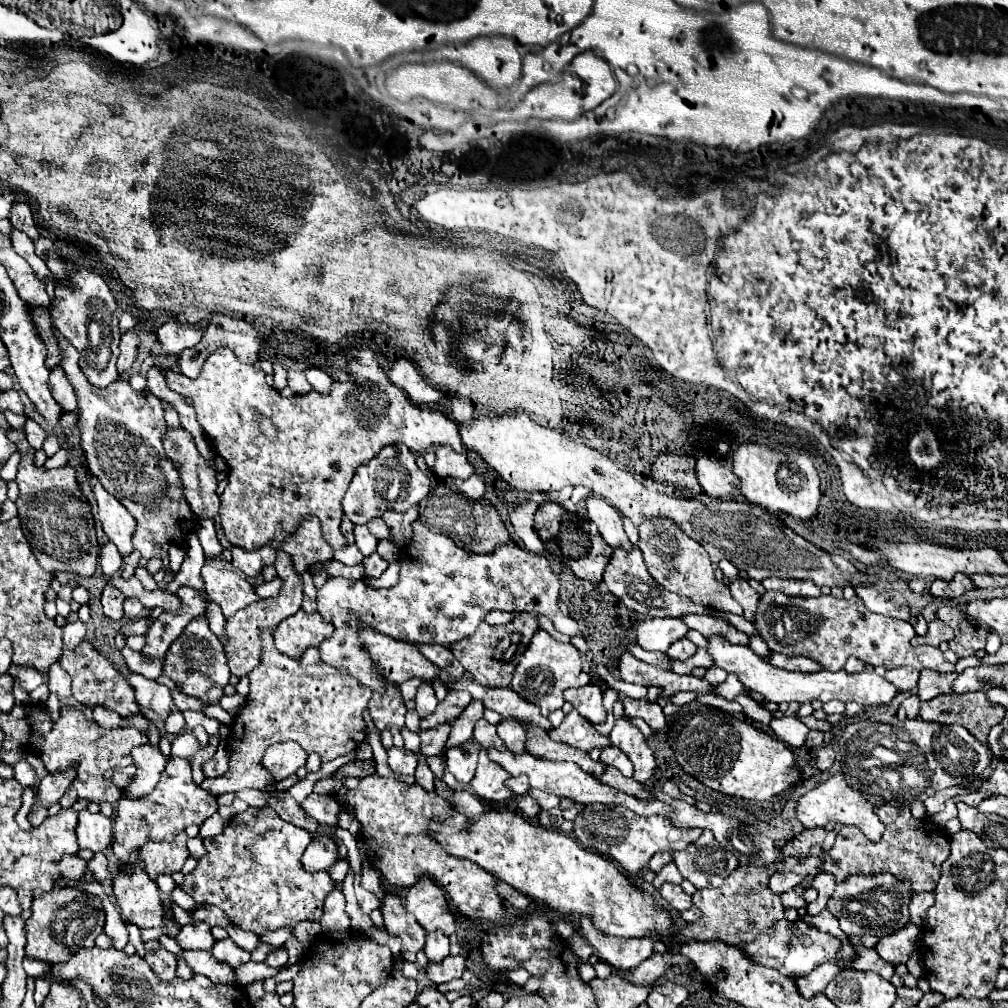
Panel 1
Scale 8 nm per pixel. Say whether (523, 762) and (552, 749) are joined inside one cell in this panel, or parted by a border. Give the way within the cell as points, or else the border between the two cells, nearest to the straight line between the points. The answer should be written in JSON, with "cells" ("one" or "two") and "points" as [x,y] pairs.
{"cells":"two","points":[[526,752],[545,758],[552,758],[553,760],[575,763],[586,773],[591,773],[597,777]]}

